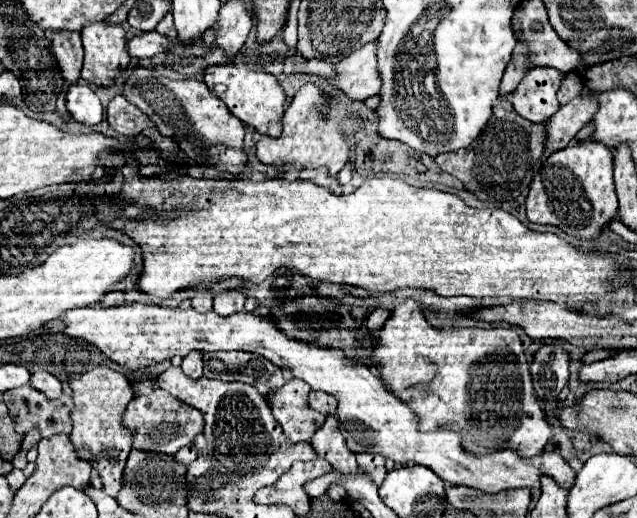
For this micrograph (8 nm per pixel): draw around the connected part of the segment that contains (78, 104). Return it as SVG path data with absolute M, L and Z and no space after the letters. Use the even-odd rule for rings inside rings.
M72 85L66 93L66 107L74 119L96 125L102 121L102 103L90 85Z

